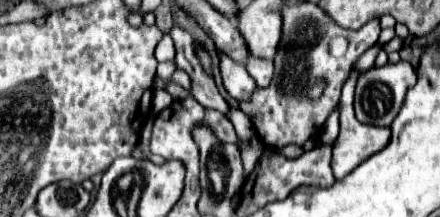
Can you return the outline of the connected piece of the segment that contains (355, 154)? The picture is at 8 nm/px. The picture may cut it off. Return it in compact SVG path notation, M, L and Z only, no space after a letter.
M352 72L352 76L348 76L348 80L344 82L342 94L340 94L340 134L332 146L332 170L336 178L344 178L348 176L356 166L360 166L366 158L370 158L372 154L380 152L382 148L386 148L388 140L390 140L390 128L380 128L380 126L366 126L360 124L354 118L354 108L352 108L352 98L354 98L354 86L356 86L356 78L360 76L360 72Z

